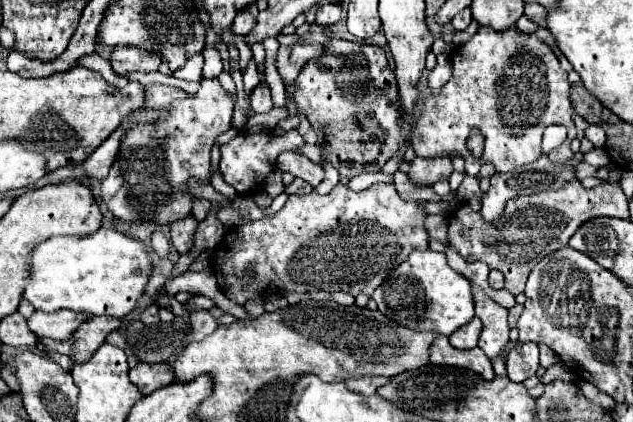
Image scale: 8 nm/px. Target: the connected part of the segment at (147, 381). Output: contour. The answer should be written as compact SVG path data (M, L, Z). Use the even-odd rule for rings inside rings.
M137 364L129 370L131 382L139 388L143 396L167 386L173 382L173 372L169 364Z

